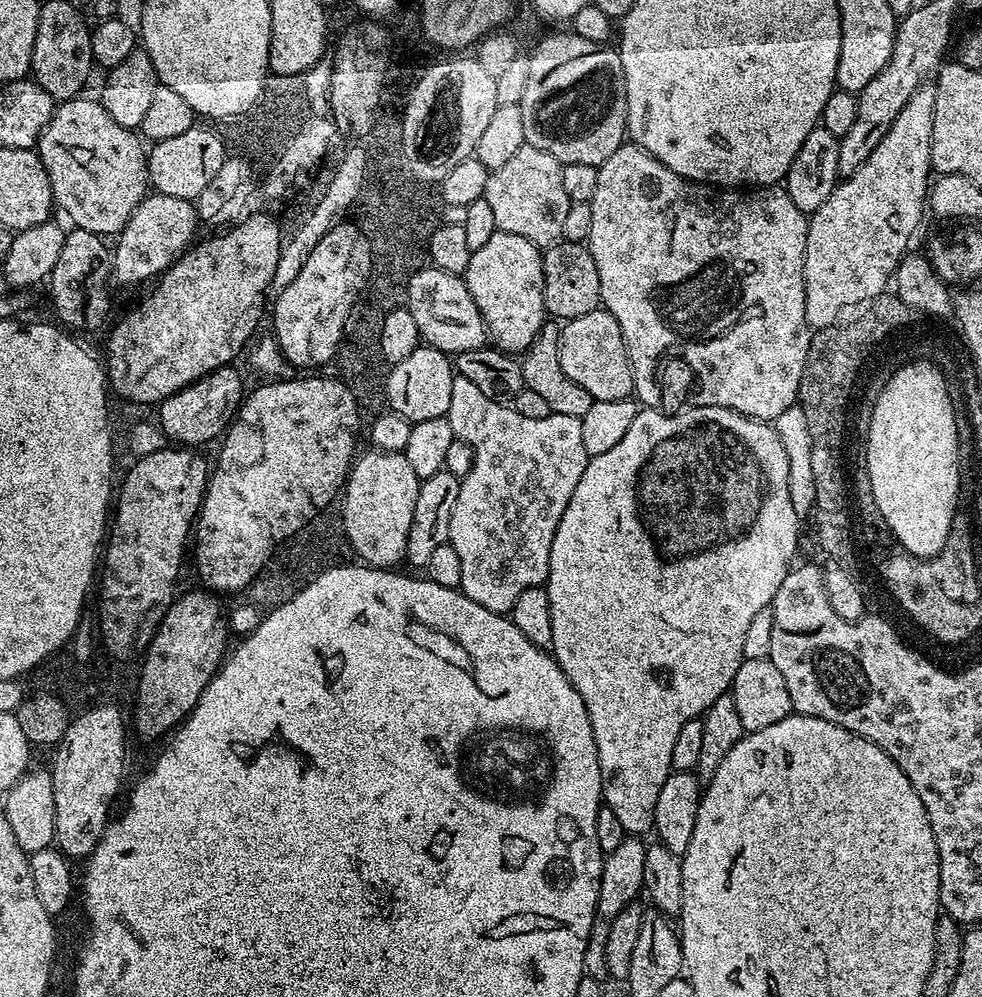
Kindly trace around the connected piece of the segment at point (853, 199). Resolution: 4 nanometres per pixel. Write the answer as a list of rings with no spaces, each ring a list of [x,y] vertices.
[[[925,82],[921,84],[920,89],[910,98],[910,102],[906,102],[906,106],[898,114],[898,118],[894,118],[894,122],[890,126],[890,130],[886,130],[886,138],[882,138],[882,142],[878,142],[874,154],[870,154],[870,158],[866,158],[866,162],[862,162],[862,166],[858,166],[858,170],[854,170],[854,174],[847,178],[841,179],[837,183],[836,189],[830,194],[830,198],[826,198],[826,202],[822,202],[822,206],[818,211],[811,213],[808,221],[808,237],[806,238],[806,258],[804,259],[804,277],[806,278],[806,318],[808,326],[813,330],[830,327],[841,319],[840,316],[847,308],[852,308],[855,304],[864,306],[875,299],[876,296],[882,295],[889,287],[890,281],[895,277],[896,267],[900,265],[900,259],[909,251],[908,243],[912,240],[912,235],[916,232],[916,227],[920,224],[924,212],[926,216],[926,201],[928,198],[928,189],[930,187],[930,165],[932,163],[932,131],[934,130],[934,102],[936,101],[935,83]]]

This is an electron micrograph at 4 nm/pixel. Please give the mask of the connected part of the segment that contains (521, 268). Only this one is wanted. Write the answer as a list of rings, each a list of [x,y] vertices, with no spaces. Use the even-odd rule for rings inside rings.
[[[497,231],[479,250],[472,252],[463,282],[484,319],[491,343],[501,352],[523,354],[534,342],[546,319],[544,311],[544,257],[541,249],[518,238],[518,234]]]

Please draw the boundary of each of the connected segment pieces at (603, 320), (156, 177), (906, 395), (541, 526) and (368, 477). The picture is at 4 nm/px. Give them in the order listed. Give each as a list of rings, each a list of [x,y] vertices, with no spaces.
[[[607,310],[582,314],[567,321],[560,329],[560,357],[566,378],[578,382],[578,386],[582,386],[593,401],[614,402],[633,395],[632,363],[624,345],[622,330]]]
[[[193,126],[174,138],[158,140],[151,145],[147,153],[148,179],[159,195],[195,202],[202,190],[210,186],[214,174],[218,174],[218,169],[226,159],[226,145],[223,139],[213,129],[212,132],[208,128]]]
[[[912,360],[893,371],[873,406],[871,452],[864,453],[866,464],[872,467],[875,484],[874,498],[878,502],[879,519],[888,524],[901,549],[927,558],[937,556],[944,545],[948,519],[952,515],[953,497],[962,492],[956,478],[962,474],[962,464],[955,457],[955,432],[953,432],[951,405],[953,396],[948,394],[950,380],[935,363]]]
[[[453,375],[450,386],[450,410],[447,418],[456,439],[466,442],[472,447],[472,472],[466,474],[460,481],[458,499],[454,502],[454,510],[450,510],[450,530],[447,539],[447,543],[454,546],[454,550],[458,553],[458,562],[462,565],[462,582],[459,589],[474,602],[478,602],[478,606],[486,606],[486,610],[508,614],[511,613],[514,602],[518,602],[518,594],[522,594],[522,590],[541,587],[548,579],[550,546],[554,542],[556,527],[566,510],[566,502],[570,502],[570,494],[574,494],[574,486],[578,486],[578,478],[582,478],[590,459],[586,447],[582,444],[581,417],[553,414],[546,418],[522,418],[522,414],[518,414],[508,404],[499,404],[486,398],[486,394],[482,394],[482,390],[478,390],[478,386],[474,386],[474,382]]]
[[[371,451],[366,453],[364,457],[361,455],[353,463],[352,471],[348,473],[344,489],[344,529],[357,557],[365,565],[392,570],[397,567],[396,563],[399,560],[405,559],[408,550],[410,522],[414,518],[414,502],[418,502],[421,481],[414,474],[410,462],[406,462],[403,452]]]

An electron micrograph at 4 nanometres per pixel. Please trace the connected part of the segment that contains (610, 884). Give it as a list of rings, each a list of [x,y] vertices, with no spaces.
[[[625,835],[624,841],[614,850],[610,850],[604,858],[602,878],[598,886],[598,902],[596,917],[590,930],[590,938],[586,942],[586,958],[584,959],[584,974],[595,980],[603,981],[608,972],[608,931],[611,930],[611,920],[631,902],[641,895],[644,883],[642,869],[646,863],[646,844],[639,835]]]

